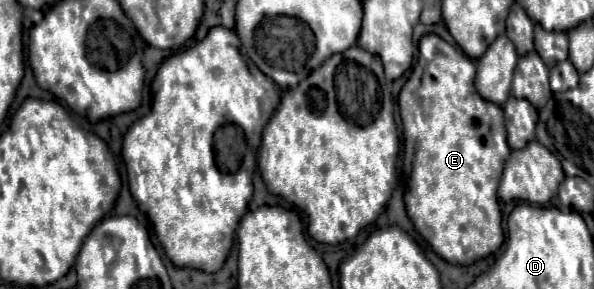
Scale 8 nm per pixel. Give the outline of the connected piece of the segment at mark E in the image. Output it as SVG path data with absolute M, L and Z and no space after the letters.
M428 34L418 44L418 62L398 96L404 126L404 152L412 154L414 160L404 194L406 212L418 234L442 260L464 266L493 255L505 241L496 188L504 160L510 156L502 107L482 100L474 80L476 64L460 48L450 46L436 34Z

